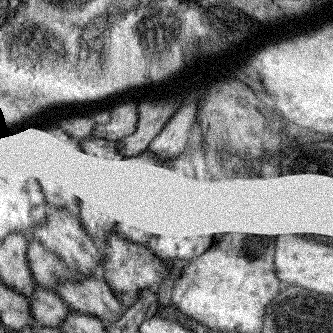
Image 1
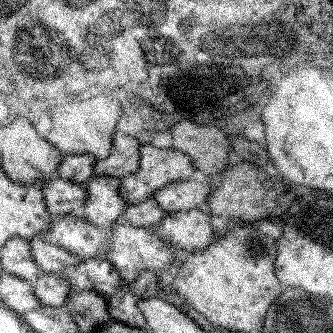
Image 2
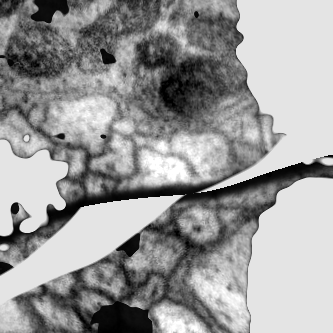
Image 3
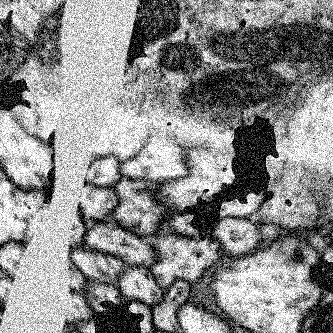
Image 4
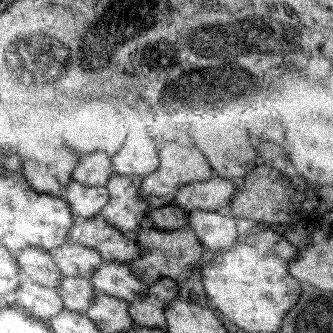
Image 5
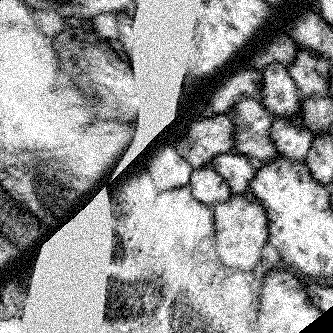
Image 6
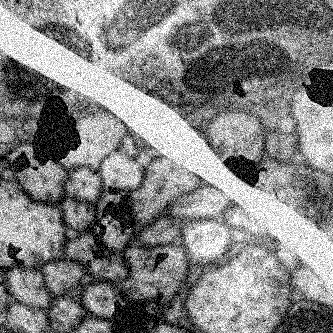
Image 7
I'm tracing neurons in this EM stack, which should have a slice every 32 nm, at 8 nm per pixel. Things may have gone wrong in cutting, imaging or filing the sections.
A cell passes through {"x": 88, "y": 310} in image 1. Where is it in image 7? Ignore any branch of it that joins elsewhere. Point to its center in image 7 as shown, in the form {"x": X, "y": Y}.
{"x": 103, "y": 300}

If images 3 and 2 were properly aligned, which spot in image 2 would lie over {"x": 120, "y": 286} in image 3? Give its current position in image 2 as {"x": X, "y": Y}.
{"x": 114, "y": 284}

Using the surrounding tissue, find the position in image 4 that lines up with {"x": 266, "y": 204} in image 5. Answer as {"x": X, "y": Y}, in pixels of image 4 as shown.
{"x": 297, "y": 211}

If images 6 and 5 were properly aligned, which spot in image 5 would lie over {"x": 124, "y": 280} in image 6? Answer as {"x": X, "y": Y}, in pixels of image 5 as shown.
{"x": 130, "y": 40}

